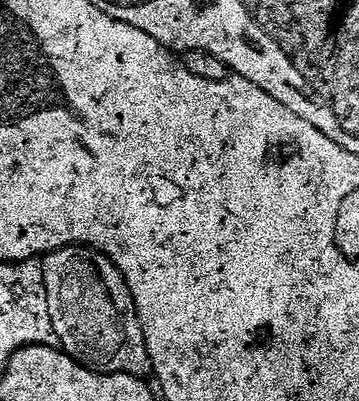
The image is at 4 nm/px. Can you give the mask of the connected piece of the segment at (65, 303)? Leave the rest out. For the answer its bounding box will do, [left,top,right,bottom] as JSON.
[42,246,152,377]

